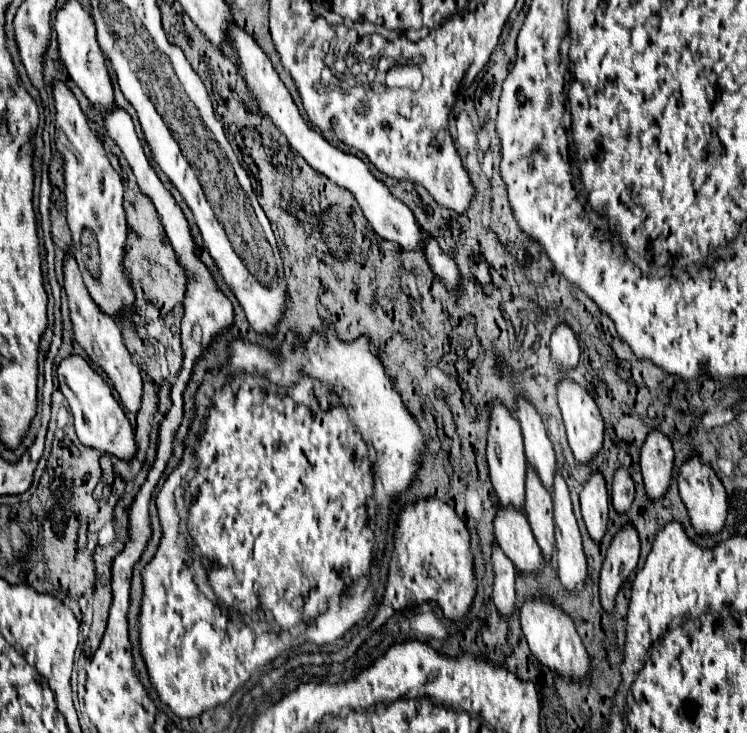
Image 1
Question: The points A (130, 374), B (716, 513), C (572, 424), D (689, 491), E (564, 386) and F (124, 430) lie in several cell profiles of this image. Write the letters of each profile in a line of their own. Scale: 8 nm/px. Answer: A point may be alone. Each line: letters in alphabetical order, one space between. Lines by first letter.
A
B D
C E
F

